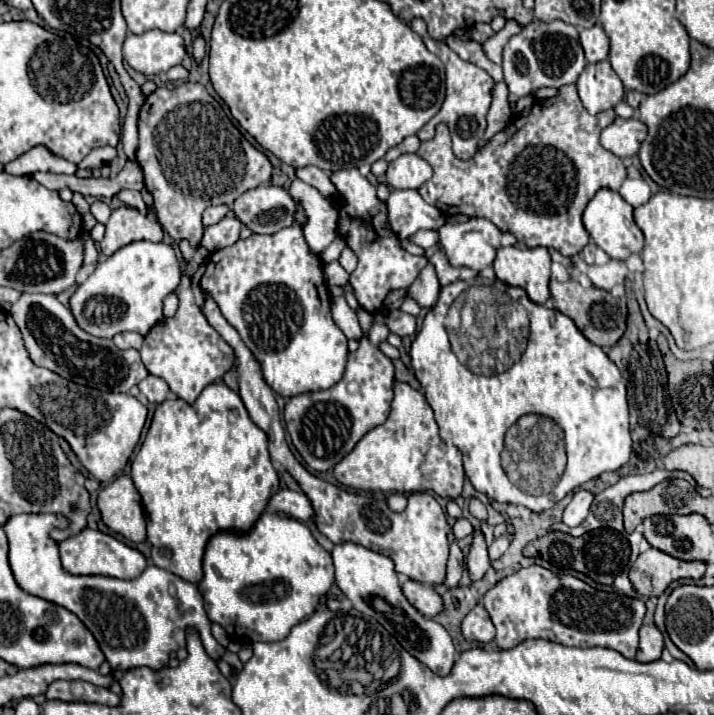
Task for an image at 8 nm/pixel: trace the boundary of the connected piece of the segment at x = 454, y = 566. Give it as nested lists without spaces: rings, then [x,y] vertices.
[[[452,541],[450,543],[450,559],[448,559],[448,575],[444,579],[444,585],[456,587],[462,577],[462,571],[464,571],[464,555],[462,555],[462,549],[458,547],[458,543]]]

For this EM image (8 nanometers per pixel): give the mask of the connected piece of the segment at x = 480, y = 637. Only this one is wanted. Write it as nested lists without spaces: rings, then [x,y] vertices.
[[[476,605],[462,621],[462,635],[466,641],[478,641],[478,643],[490,643],[494,641],[494,625],[490,621],[490,615],[482,605]]]

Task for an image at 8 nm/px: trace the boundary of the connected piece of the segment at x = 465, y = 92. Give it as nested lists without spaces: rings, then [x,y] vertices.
[[[412,19],[410,27],[422,35],[426,47],[436,53],[442,63],[446,65],[446,99],[442,103],[442,109],[416,133],[420,141],[428,141],[434,137],[434,127],[440,123],[440,121],[446,121],[448,127],[450,127],[450,135],[452,135],[452,143],[454,143],[454,155],[458,159],[472,159],[472,155],[476,153],[476,147],[478,147],[478,141],[482,139],[484,131],[486,131],[486,113],[490,109],[490,103],[492,103],[492,89],[494,89],[494,81],[492,77],[480,69],[478,65],[470,63],[470,61],[464,61],[460,59],[444,41],[436,41],[428,35],[426,31],[426,23],[422,19]]]

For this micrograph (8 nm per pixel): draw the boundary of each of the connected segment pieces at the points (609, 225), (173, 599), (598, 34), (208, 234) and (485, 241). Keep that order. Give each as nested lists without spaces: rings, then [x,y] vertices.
[[[600,189],[590,203],[584,209],[584,227],[590,233],[590,237],[594,239],[594,243],[604,249],[612,259],[620,259],[626,261],[630,255],[640,253],[644,247],[644,235],[640,231],[640,227],[634,223],[632,217],[632,205],[628,205],[620,193],[612,191],[612,189]]]
[[[14,515],[8,519],[8,523],[2,527],[8,535],[8,543],[10,543],[10,567],[14,573],[16,583],[30,595],[42,597],[46,601],[52,601],[68,611],[72,611],[94,635],[94,639],[98,641],[102,653],[106,655],[106,661],[110,663],[112,671],[128,671],[134,667],[150,667],[152,671],[160,671],[168,665],[168,657],[170,651],[178,651],[180,647],[184,647],[186,643],[186,627],[194,627],[200,633],[202,645],[206,649],[206,653],[218,661],[224,655],[224,647],[218,645],[218,641],[212,637],[212,623],[204,611],[204,601],[202,595],[198,591],[196,585],[182,581],[180,577],[172,575],[170,571],[164,571],[152,563],[148,563],[148,567],[130,581],[122,581],[122,579],[114,579],[114,577],[102,577],[102,575],[70,575],[68,571],[62,569],[60,565],[60,555],[58,555],[58,543],[54,543],[46,529],[44,529],[44,519],[40,519],[40,515]]]
[[[596,23],[590,29],[582,29],[580,31],[580,43],[582,43],[582,49],[586,53],[588,63],[598,63],[598,61],[604,61],[608,57],[610,39],[604,33],[600,23]]]
[[[226,215],[216,225],[204,227],[204,235],[202,235],[200,245],[206,247],[208,251],[218,251],[222,247],[228,247],[238,241],[240,227],[242,227],[242,223],[234,215]]]
[[[472,217],[464,223],[444,223],[438,233],[440,247],[450,263],[476,271],[492,265],[502,239],[502,231],[484,217]]]

